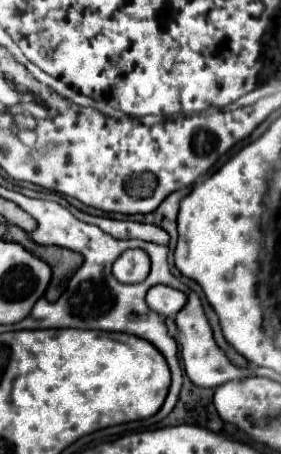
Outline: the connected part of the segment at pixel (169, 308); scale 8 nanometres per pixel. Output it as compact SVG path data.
M158 284L158 286L152 286L146 294L146 302L152 310L156 310L158 314L162 316L172 316L176 314L184 302L186 302L186 294L176 290L176 288L170 288L170 286L164 286L164 284Z

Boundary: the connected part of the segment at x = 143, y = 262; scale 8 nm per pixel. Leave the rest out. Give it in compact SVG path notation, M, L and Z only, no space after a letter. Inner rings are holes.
M126 250L112 266L112 274L126 284L142 282L150 272L150 258L144 250Z

